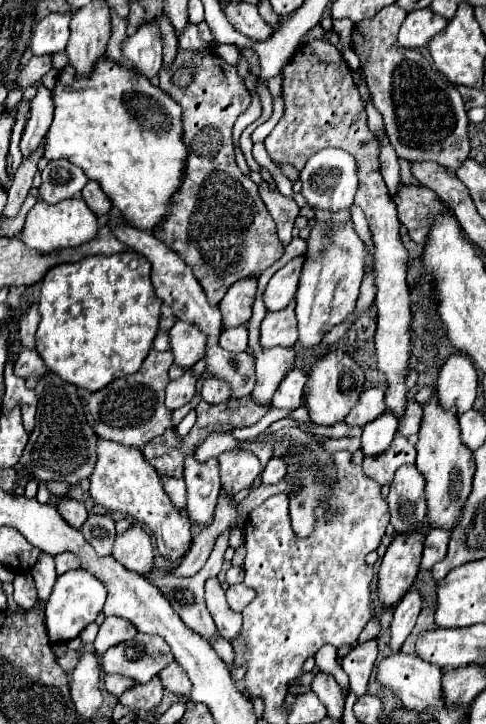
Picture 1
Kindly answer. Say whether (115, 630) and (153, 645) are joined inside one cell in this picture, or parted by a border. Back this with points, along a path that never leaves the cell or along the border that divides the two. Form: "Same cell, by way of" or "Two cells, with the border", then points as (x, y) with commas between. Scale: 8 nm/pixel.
Two cells, with the border (100, 656), (104, 655), (110, 648), (113, 648), (114, 646), (121, 644), (122, 642), (133, 641), (138, 632)

